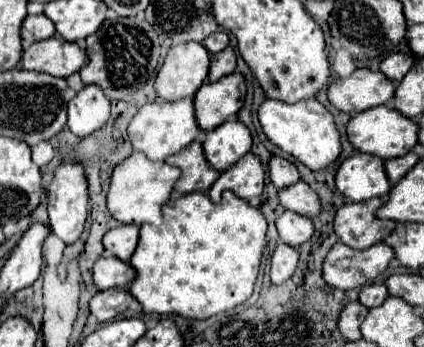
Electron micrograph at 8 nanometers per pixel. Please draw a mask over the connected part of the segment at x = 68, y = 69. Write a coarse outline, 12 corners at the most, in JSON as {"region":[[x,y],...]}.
{"region":[[59,35],[29,45],[27,71],[65,79],[87,63],[77,43]]}

